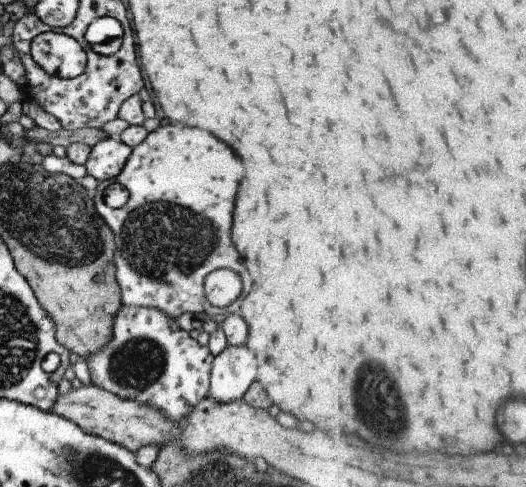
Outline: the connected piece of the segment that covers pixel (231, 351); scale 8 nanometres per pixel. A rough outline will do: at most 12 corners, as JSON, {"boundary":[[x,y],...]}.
{"boundary":[[246,344],[213,357],[206,396],[227,404],[242,398],[256,375]]}

